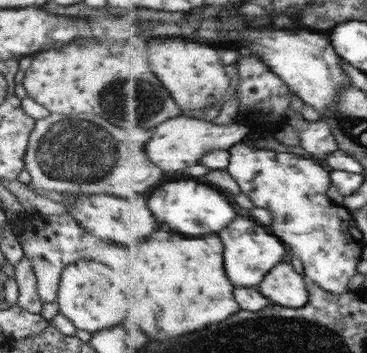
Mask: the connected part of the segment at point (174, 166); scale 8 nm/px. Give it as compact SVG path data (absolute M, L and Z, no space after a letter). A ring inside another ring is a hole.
M183 114L160 124L154 130L154 138L146 145L146 156L159 167L162 166L161 169L166 172L178 172L178 170L196 166L206 154L210 154L214 150L230 151L235 145L244 142L248 132L245 124L241 122L232 121L218 126L214 122L196 120L196 118L186 117ZM148 146L150 146L150 150L148 150Z

